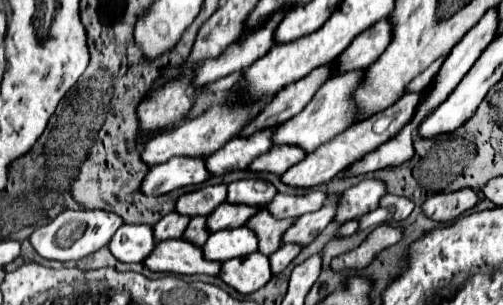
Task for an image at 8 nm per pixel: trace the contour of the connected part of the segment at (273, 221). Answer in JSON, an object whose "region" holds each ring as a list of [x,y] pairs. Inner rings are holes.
{"region":[[[268,209],[258,211],[258,215],[254,215],[254,219],[250,219],[248,223],[248,227],[258,235],[258,251],[264,255],[272,255],[274,251],[278,251],[282,235],[288,231],[288,227],[292,227],[294,221],[296,219],[276,219]]]}

